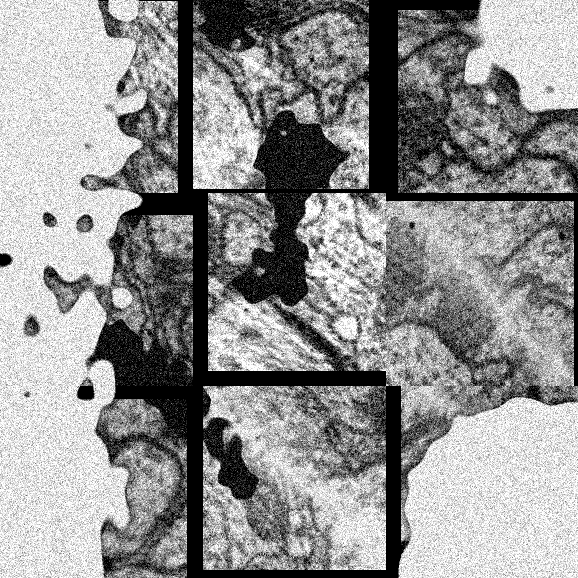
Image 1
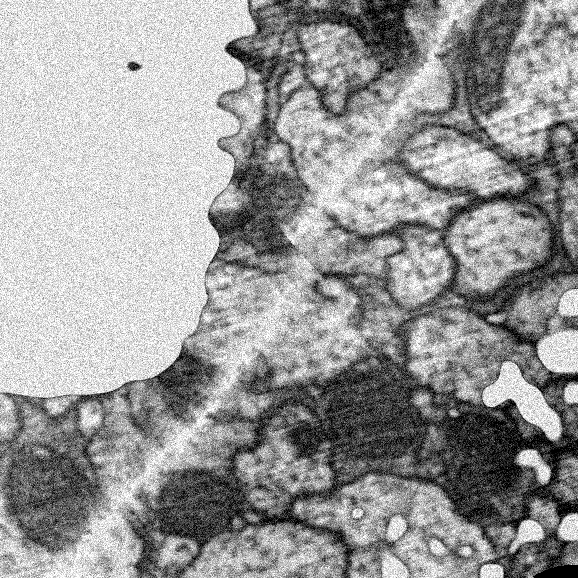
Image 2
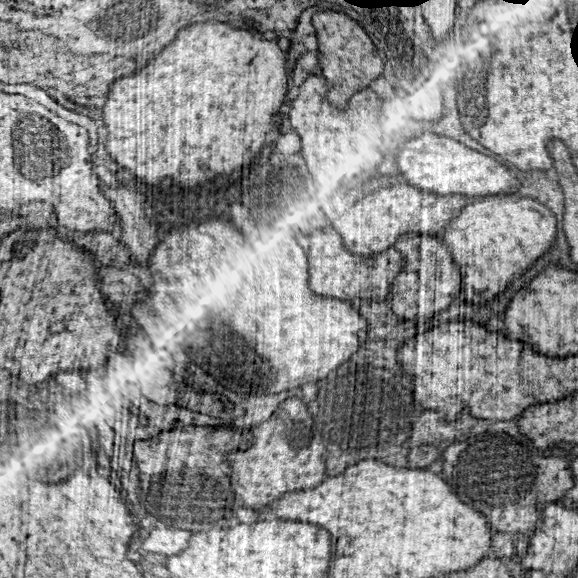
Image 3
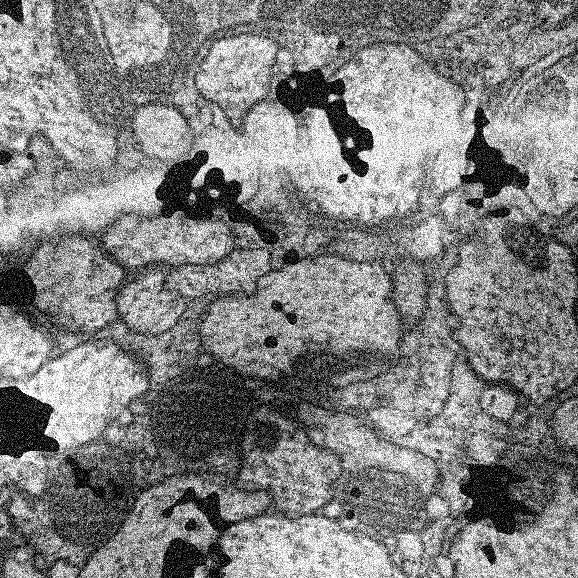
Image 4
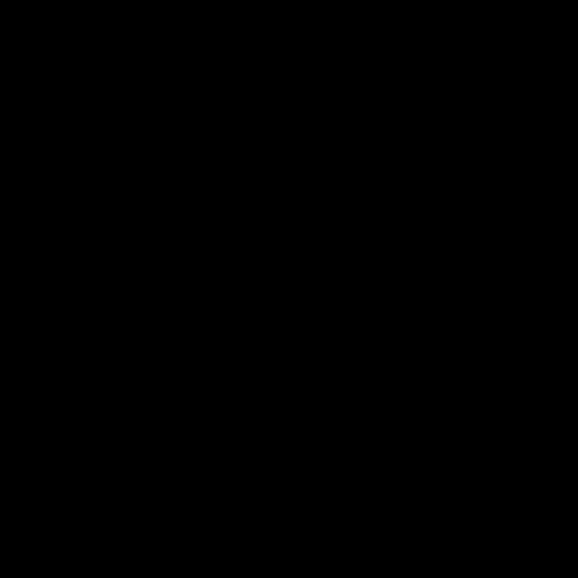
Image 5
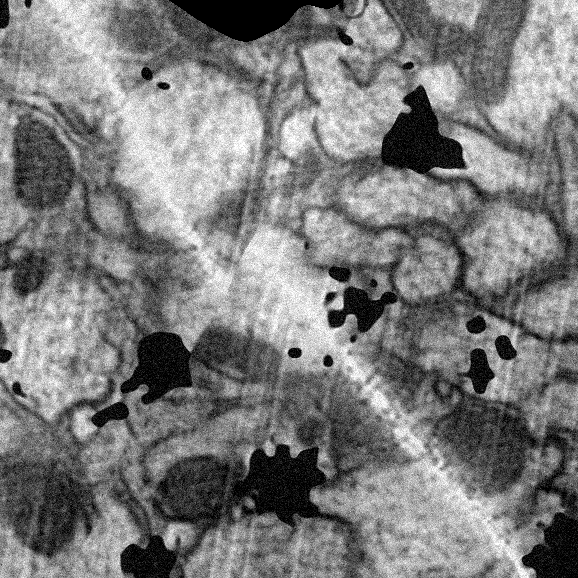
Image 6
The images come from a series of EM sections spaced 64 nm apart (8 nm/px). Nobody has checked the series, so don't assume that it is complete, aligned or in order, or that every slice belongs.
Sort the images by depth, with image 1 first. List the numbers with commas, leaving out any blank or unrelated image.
1, 4, 6, 2, 3

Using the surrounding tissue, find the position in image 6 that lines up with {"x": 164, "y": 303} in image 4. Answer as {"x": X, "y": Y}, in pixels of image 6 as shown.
{"x": 415, "y": 274}

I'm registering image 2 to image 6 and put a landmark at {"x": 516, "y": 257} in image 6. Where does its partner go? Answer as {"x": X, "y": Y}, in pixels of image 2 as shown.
{"x": 511, "y": 264}

